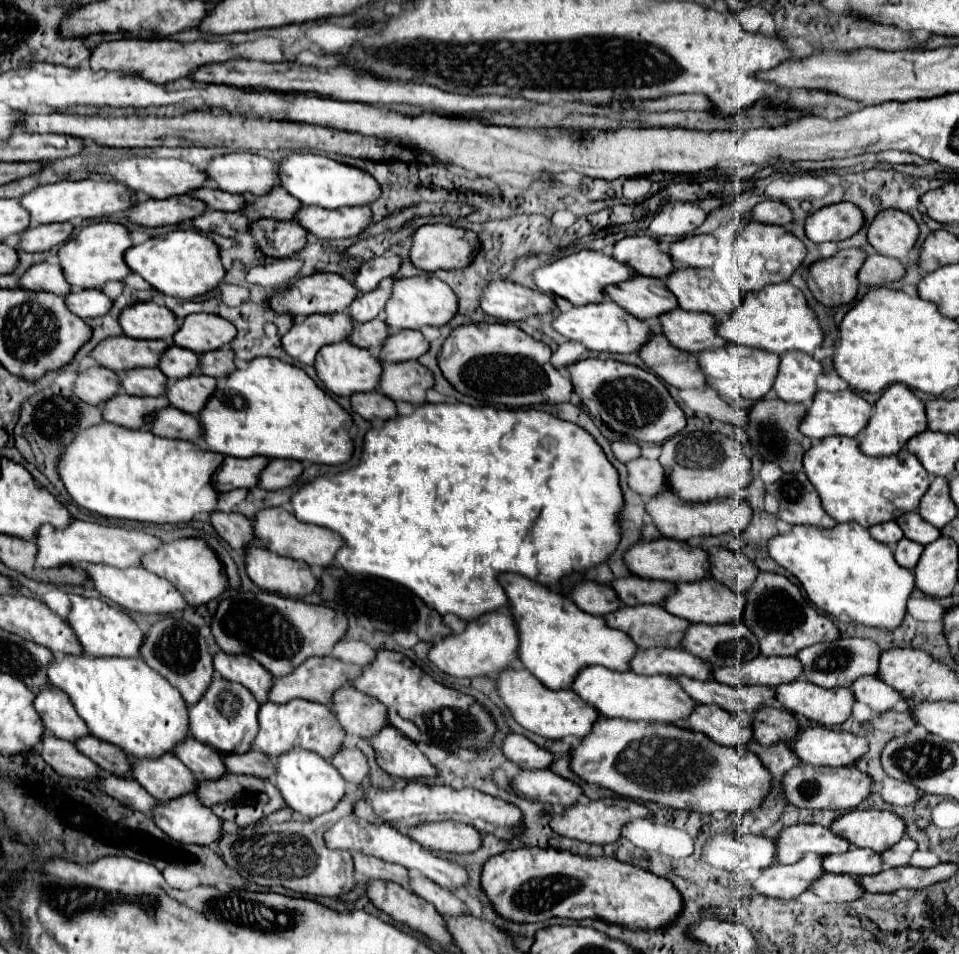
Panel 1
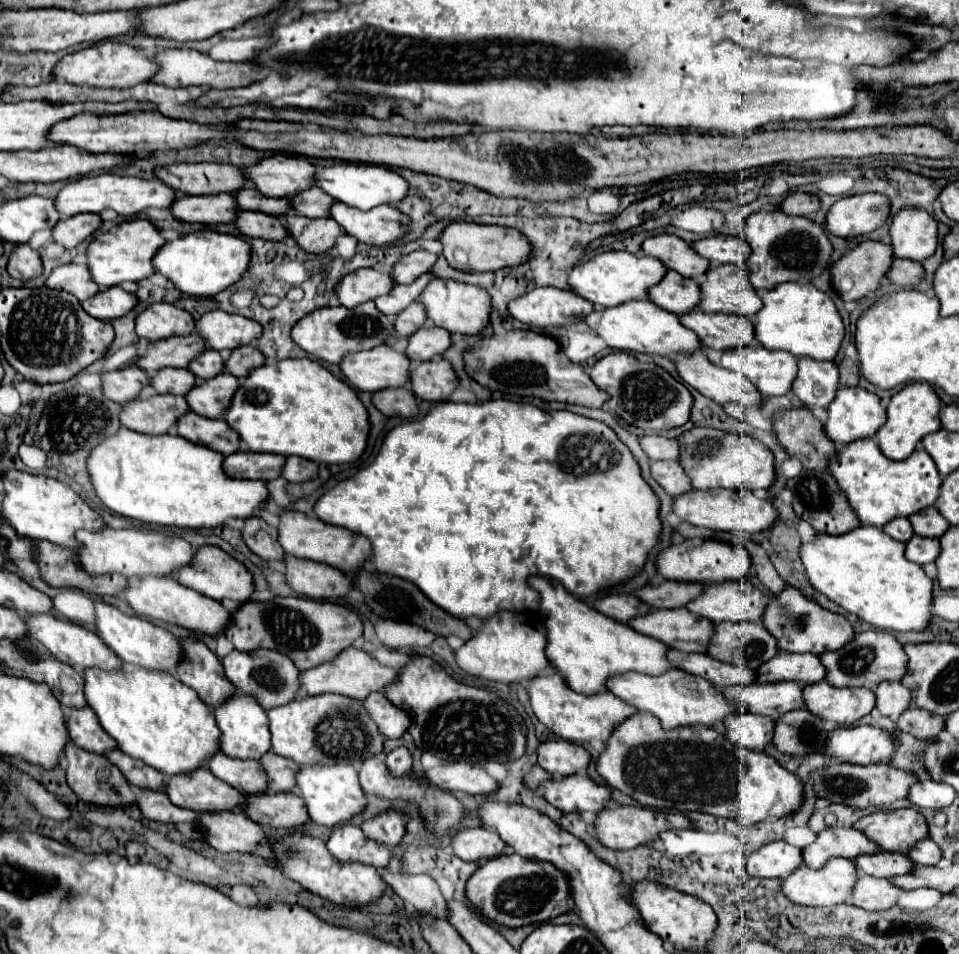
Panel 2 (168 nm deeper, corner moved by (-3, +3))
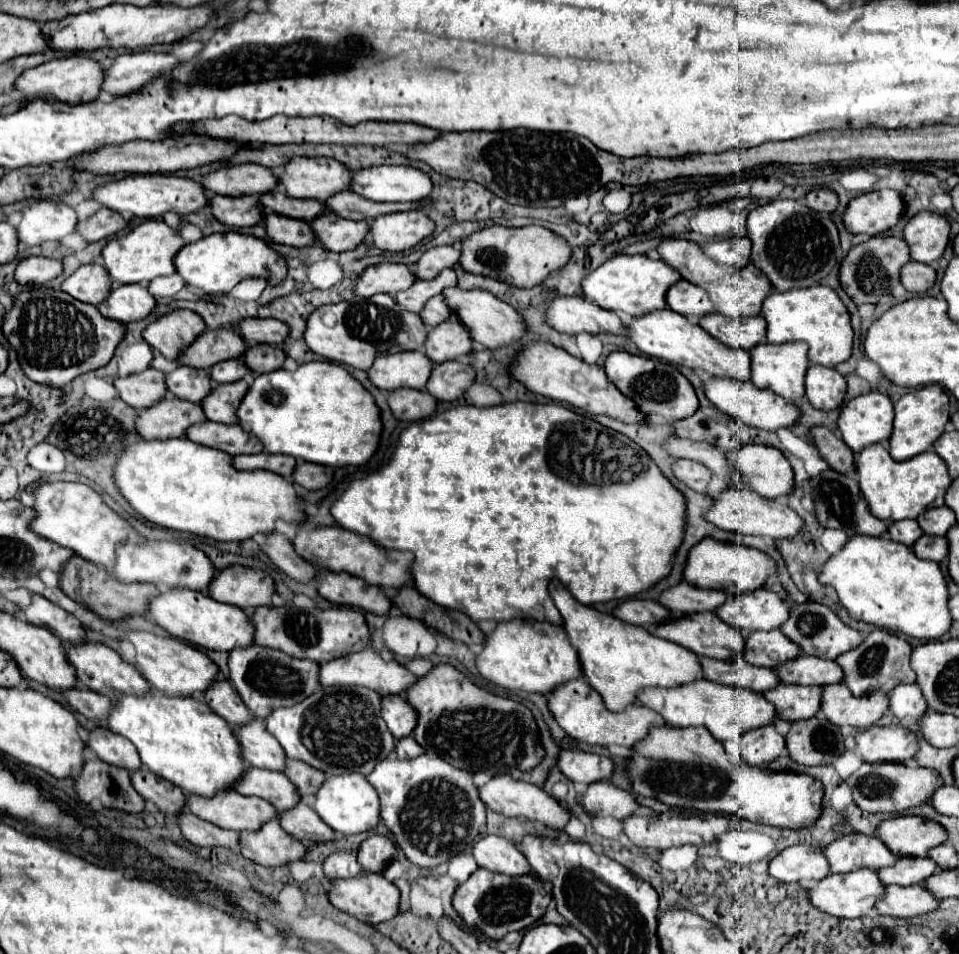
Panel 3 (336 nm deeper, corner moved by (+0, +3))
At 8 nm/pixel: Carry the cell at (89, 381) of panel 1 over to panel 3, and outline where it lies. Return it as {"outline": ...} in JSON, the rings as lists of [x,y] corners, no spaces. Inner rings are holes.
{"outline":[[[148,367],[142,373],[134,373],[128,377],[114,379],[114,387],[124,403],[132,405],[136,411],[152,407],[166,395],[164,373]]]}

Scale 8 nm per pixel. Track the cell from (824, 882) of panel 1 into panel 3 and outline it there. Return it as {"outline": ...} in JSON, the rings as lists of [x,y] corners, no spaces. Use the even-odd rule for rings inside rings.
{"outline":[[[886,885],[884,897],[876,901],[876,911],[890,917],[914,917],[936,909],[936,897],[924,889],[924,885]]]}

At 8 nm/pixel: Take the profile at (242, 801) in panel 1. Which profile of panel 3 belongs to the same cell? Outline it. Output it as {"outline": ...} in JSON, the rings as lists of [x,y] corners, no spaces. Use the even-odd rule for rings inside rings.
{"outline":[[[298,801],[292,809],[280,811],[276,821],[284,831],[288,831],[302,843],[320,843],[334,839],[334,831],[328,829],[328,825],[316,815],[316,811],[302,801]]]}

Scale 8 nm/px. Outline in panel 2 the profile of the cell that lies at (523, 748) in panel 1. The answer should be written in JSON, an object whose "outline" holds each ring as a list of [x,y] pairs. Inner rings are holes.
{"outline":[[[563,739],[541,743],[537,749],[537,757],[539,757],[537,763],[545,771],[565,777],[585,771],[591,763],[591,753],[583,745]]]}

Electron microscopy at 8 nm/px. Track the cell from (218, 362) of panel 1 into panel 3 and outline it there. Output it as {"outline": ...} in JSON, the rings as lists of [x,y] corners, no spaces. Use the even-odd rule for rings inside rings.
{"outline":[[[250,345],[250,347],[246,347],[246,351],[242,355],[244,365],[256,375],[280,369],[284,359],[286,359],[284,351],[276,345]]]}

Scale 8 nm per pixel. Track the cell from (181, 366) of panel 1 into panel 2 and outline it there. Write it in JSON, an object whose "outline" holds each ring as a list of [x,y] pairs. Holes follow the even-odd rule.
{"outline":[[[207,349],[203,355],[199,355],[199,359],[191,361],[189,371],[193,371],[199,379],[213,379],[225,371],[225,359],[219,355],[219,351]]]}

